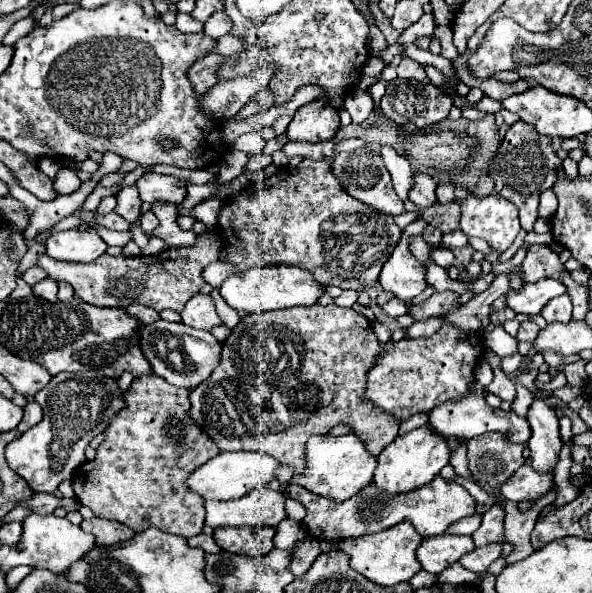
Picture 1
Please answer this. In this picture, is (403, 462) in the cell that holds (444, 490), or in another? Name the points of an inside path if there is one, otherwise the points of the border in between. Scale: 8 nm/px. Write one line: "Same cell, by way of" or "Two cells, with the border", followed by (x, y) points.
Two cells, with the border (373, 483), (388, 496), (401, 496), (401, 493), (410, 493), (415, 491), (415, 489), (420, 489), (440, 476)

